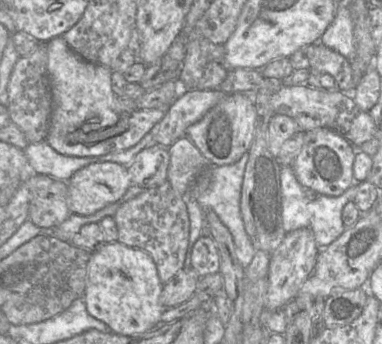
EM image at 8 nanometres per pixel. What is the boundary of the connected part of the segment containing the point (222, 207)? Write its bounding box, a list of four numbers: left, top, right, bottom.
[197,151,256,269]

